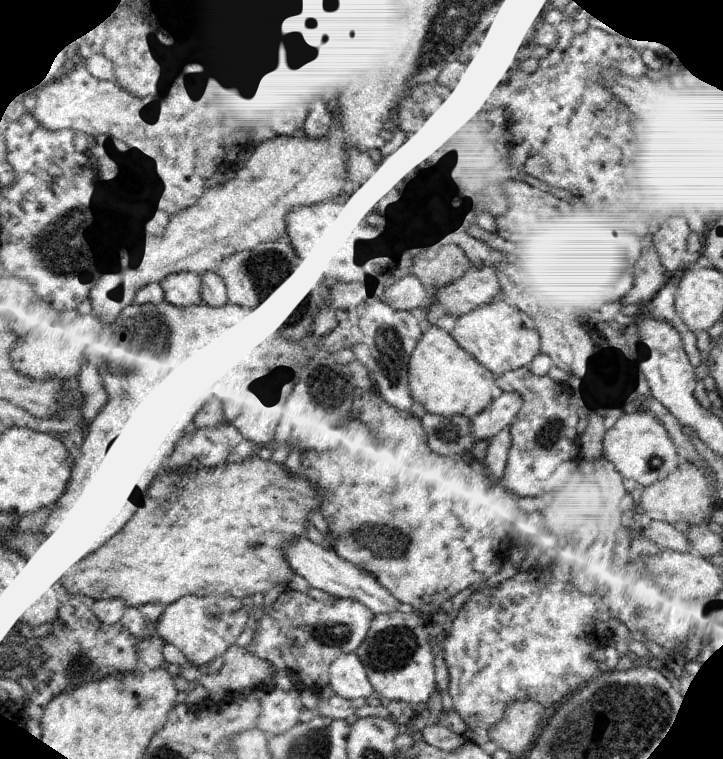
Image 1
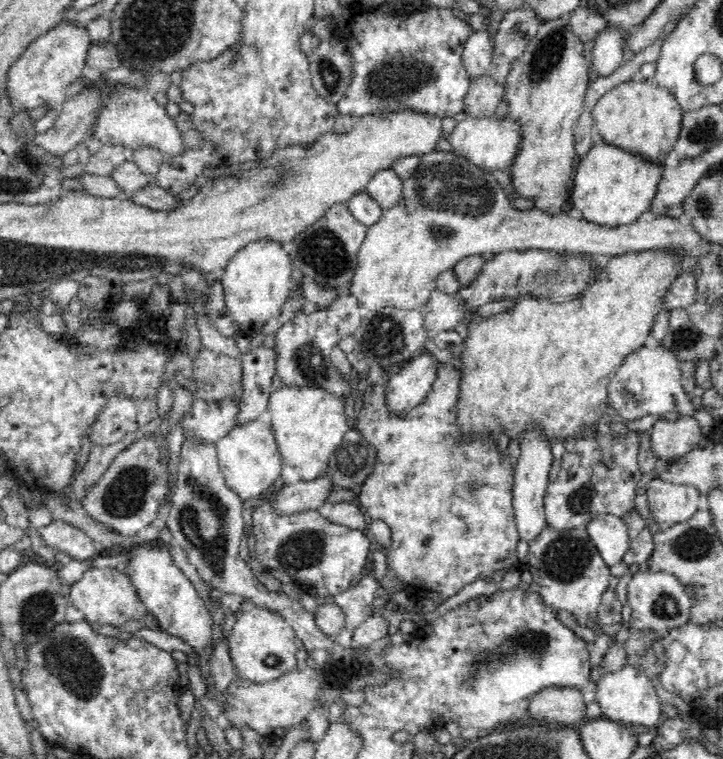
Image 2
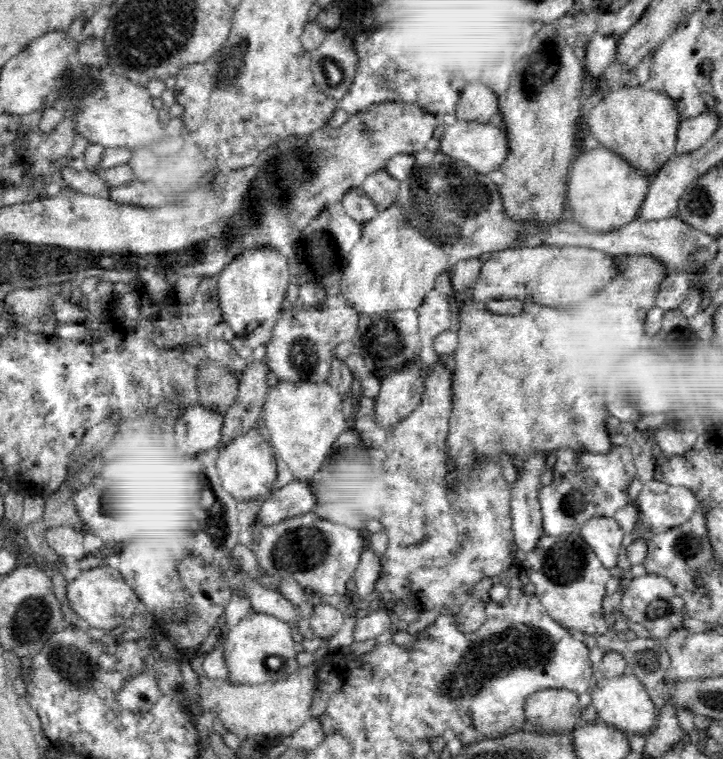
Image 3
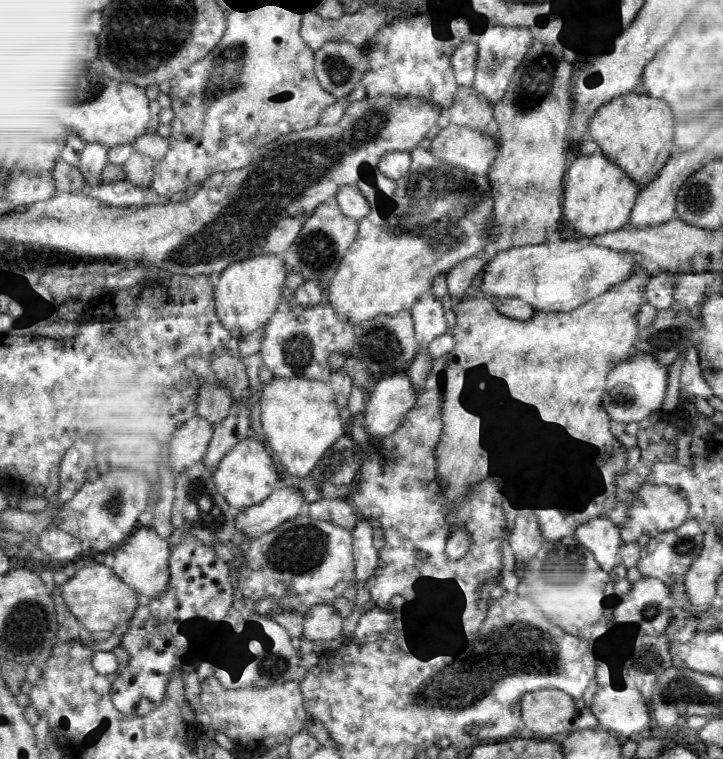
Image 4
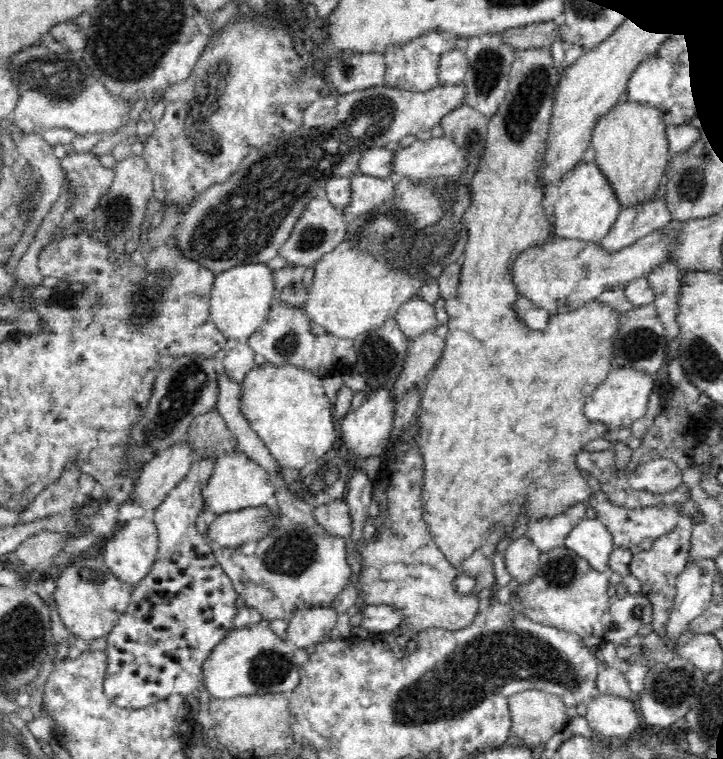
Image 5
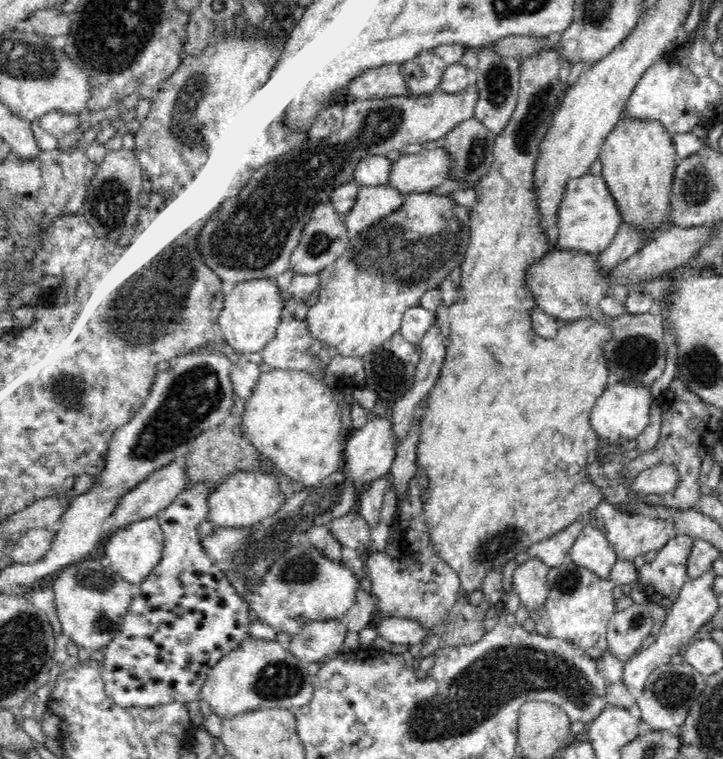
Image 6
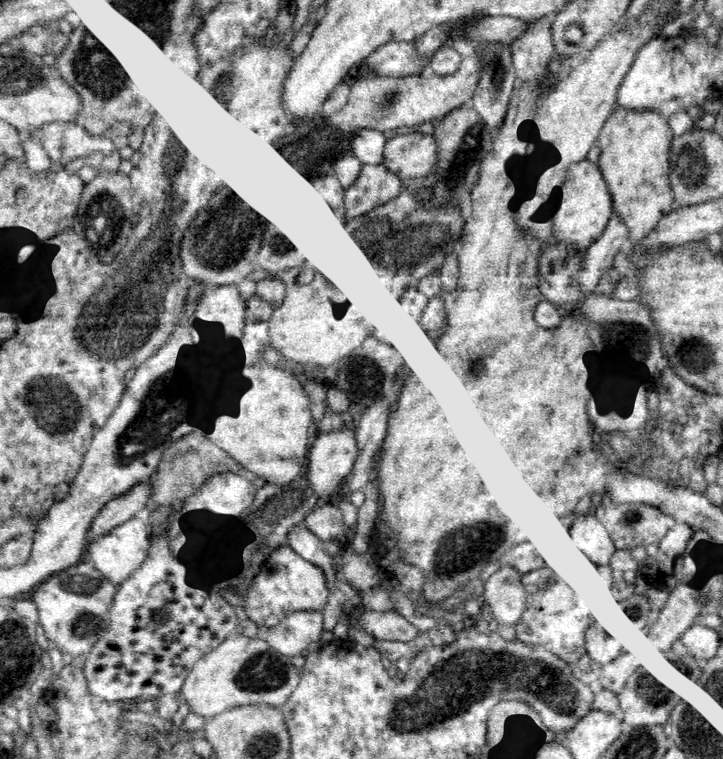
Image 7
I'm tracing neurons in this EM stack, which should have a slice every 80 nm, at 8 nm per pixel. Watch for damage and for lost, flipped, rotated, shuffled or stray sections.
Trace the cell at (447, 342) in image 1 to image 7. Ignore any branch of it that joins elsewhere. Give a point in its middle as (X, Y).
(262, 416)

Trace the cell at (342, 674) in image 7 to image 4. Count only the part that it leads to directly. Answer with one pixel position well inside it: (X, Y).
(382, 706)

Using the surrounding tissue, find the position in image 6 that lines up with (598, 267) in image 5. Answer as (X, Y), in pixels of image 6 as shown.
(606, 274)

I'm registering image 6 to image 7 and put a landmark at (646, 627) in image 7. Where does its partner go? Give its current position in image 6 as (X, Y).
(644, 640)

